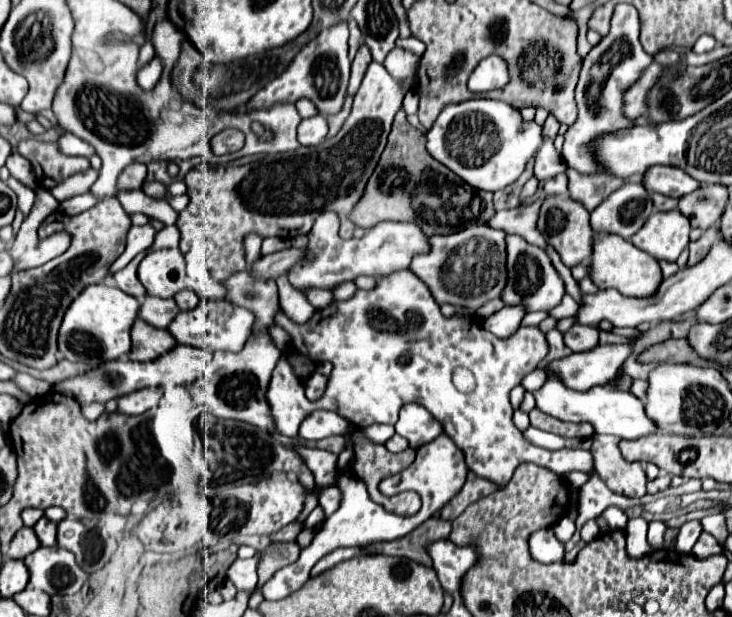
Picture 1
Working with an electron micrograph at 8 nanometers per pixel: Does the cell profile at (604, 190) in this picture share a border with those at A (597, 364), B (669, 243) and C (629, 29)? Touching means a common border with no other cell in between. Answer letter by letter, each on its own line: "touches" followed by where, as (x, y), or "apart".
A: apart
B: apart
C: touches (584, 173)

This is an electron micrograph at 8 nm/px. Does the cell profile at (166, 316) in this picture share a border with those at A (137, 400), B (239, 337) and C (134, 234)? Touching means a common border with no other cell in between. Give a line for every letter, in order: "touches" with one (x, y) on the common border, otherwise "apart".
A: apart
B: touches (172, 320)
C: apart

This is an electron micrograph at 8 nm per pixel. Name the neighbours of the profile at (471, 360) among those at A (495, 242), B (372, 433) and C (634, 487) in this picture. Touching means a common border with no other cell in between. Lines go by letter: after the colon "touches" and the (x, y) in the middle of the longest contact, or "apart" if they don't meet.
A: touches (425, 284)
B: touches (377, 423)
C: touches (593, 459)

